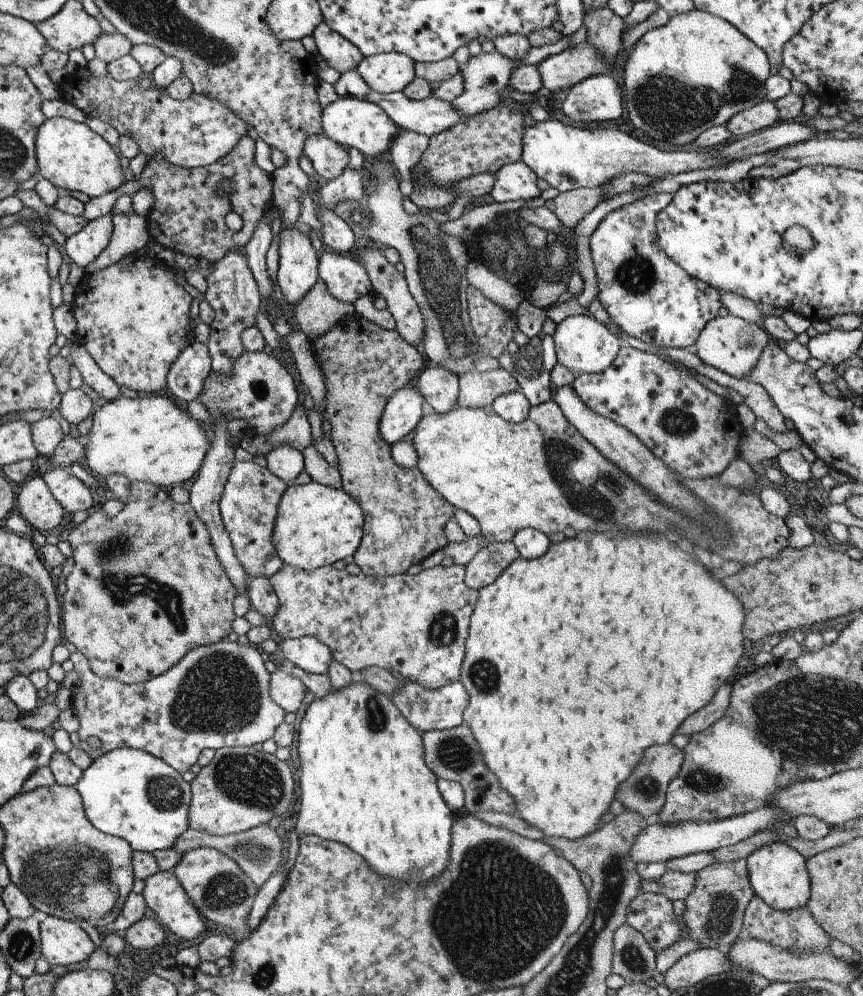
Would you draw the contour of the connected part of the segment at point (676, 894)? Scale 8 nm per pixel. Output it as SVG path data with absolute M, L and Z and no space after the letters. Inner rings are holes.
M666 870L657 880L645 880L639 878L639 890L641 893L660 894L673 902L684 900L695 886L695 874L685 874Z

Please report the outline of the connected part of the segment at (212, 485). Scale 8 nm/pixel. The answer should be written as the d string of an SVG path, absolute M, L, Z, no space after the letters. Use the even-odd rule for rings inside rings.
M219 418L215 424L213 424L213 442L208 446L207 452L203 457L201 466L197 471L197 476L195 476L195 482L191 484L189 488L189 504L195 512L195 516L203 522L203 526L207 528L209 532L209 542L215 550L215 556L219 560L219 564L223 566L223 572L227 574L231 586L235 588L236 594L243 594L248 589L247 583L249 577L245 574L243 566L239 566L239 560L235 558L233 554L233 549L228 537L228 534L225 532L220 514L219 514L219 499L221 498L221 492L223 492L223 486L227 482L227 475L231 470L231 465L234 463L233 459L233 447L236 445L229 444L229 434L227 434L226 428L227 420L225 418Z

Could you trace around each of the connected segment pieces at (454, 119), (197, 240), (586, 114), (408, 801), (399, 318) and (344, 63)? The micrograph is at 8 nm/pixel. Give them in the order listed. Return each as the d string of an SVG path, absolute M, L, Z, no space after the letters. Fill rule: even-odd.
M369 89L365 101L375 103L384 110L399 130L418 132L428 137L471 118L459 116L451 102L433 98L432 95L416 101L403 96L403 91L379 94Z
M241 136L235 146L221 156L211 162L207 166L193 168L179 168L173 166L163 158L163 154L155 154L148 158L147 162L139 174L140 188L149 188L151 196L153 196L153 206L146 214L147 234L150 240L157 242L159 246L171 251L185 254L185 256L193 256L193 258L205 259L207 262L215 263L221 260L227 252L231 250L243 250L247 240L251 238L251 232L255 228L255 224L259 222L261 214L267 212L271 207L272 184L269 174L265 173L257 165L253 158L254 142L249 136ZM227 180L231 182L232 192L224 196L218 196L215 192L216 186L220 181ZM229 212L235 212L242 220L242 226L238 231L232 231L225 225L225 215Z
M607 74L589 76L568 88L561 110L573 122L609 122L623 114L622 90Z
M355 678L351 684L343 686L341 690L331 690L323 698L313 698L301 718L297 734L299 772L301 772L301 776L299 776L299 801L297 802L299 806L293 810L295 812L294 838L315 835L323 840L344 844L355 854L359 854L367 862L369 870L373 874L379 874L379 876L387 876L406 882L429 882L431 878L437 878L445 864L447 864L451 838L450 830L457 814L445 806L445 802L443 802L437 788L437 778L423 762L422 734L403 718L403 714L399 714L399 710L391 704L390 697L373 690L367 682Z
M371 246L366 247L365 250L359 254L359 258L361 258L360 262L365 272L367 272L373 292L379 294L386 302L387 312L393 317L395 329L399 333L401 340L404 340L411 346L422 342L424 329L423 316L421 312L419 312L415 299L411 296L407 288L404 273L398 272L393 265L387 262L385 257L383 257L383 252L377 250L377 248L372 248Z
M319 22L310 35L315 42L317 57L321 57L329 68L339 74L356 70L362 54L343 36L335 34L325 22Z

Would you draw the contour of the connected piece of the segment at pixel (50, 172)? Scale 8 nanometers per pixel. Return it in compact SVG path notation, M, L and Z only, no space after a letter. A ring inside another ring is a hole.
M64 117L44 119L36 130L34 138L35 160L40 178L45 178L53 186L83 192L94 198L103 196L123 185L122 160L112 152L111 146L93 132L85 123Z

